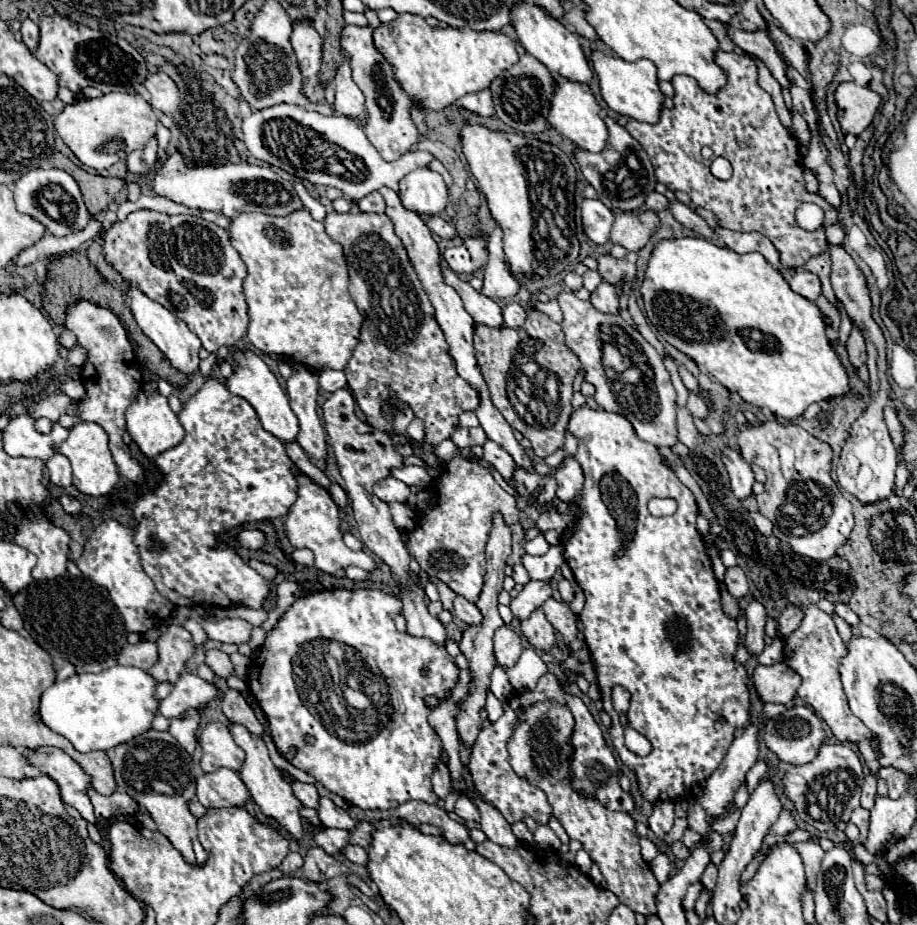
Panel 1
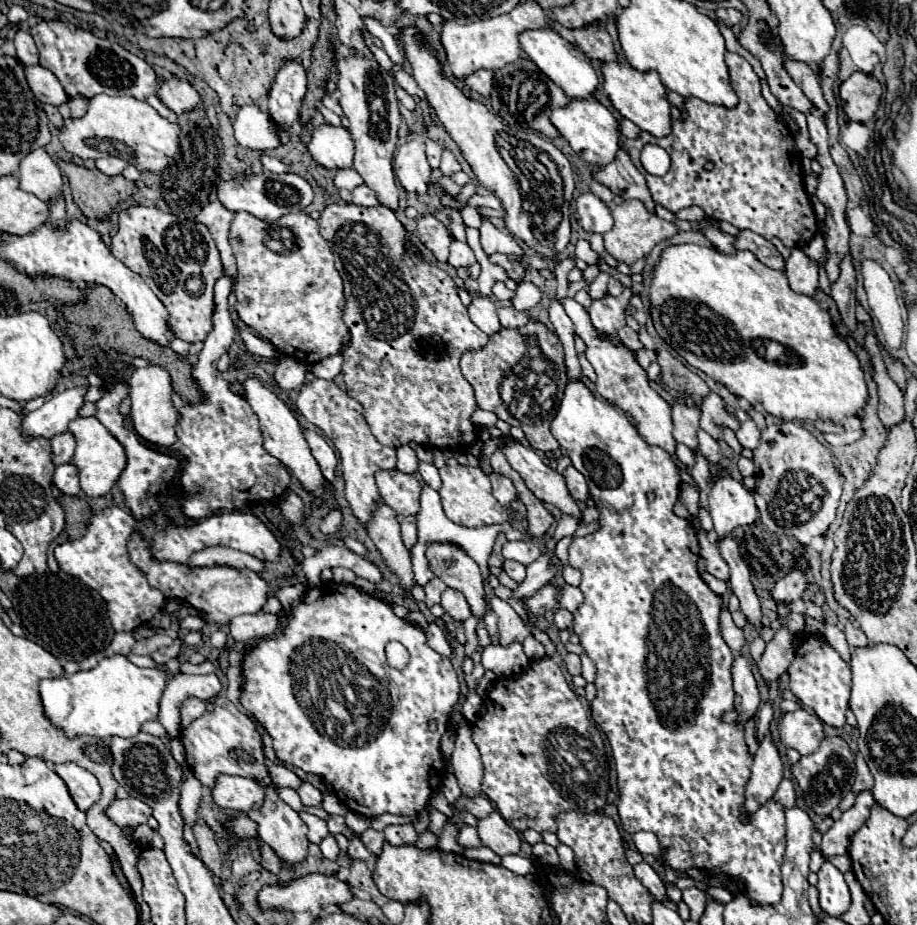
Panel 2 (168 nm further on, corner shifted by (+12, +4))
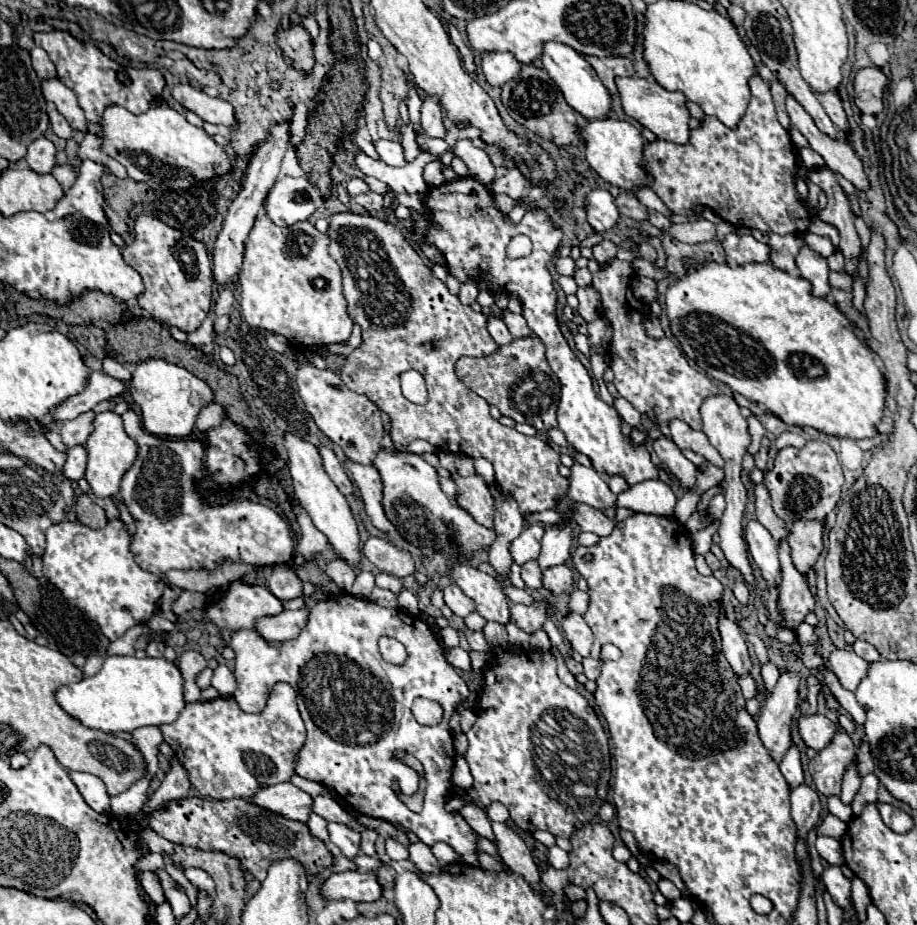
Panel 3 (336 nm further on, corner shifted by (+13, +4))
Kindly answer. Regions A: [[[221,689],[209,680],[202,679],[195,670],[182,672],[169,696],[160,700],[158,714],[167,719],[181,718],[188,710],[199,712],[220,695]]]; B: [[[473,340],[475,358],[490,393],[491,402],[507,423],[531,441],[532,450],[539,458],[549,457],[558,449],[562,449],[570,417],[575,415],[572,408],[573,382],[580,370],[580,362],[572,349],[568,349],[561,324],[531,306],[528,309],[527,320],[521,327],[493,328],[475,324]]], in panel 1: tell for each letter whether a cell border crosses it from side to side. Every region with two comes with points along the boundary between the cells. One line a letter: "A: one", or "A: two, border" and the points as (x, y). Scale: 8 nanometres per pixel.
A: one
B: one

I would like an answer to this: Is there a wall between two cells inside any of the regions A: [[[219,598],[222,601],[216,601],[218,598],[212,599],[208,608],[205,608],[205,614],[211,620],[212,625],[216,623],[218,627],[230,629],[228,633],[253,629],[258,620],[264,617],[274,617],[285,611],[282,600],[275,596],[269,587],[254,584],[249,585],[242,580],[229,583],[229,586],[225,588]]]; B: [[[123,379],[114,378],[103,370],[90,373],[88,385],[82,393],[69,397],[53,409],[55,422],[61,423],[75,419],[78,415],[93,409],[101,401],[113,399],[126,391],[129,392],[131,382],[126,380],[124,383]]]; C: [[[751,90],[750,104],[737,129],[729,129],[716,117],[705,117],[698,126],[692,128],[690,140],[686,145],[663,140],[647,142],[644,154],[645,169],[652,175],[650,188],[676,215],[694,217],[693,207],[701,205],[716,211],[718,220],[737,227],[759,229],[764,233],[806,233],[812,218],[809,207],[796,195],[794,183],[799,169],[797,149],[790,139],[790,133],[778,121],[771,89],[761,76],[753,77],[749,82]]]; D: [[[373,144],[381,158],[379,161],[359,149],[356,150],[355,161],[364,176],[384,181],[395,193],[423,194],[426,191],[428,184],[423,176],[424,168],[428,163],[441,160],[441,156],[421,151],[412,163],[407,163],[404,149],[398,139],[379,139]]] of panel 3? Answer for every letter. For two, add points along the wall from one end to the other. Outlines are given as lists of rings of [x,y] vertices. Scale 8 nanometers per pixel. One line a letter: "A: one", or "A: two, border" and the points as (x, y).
A: one
B: one
C: one
D: two, border (381, 161), (393, 166), (402, 166), (407, 163)

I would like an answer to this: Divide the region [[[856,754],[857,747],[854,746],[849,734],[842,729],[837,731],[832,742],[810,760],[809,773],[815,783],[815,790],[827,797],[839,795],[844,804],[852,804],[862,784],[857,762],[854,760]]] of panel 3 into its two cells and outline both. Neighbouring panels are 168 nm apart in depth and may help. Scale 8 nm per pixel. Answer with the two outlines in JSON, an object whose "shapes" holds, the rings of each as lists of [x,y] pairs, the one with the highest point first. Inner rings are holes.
{"shapes":[[[[842,729],[837,731],[832,742],[810,760],[809,773],[815,783],[815,790],[827,797],[839,795],[846,767],[856,754],[857,747],[849,734]]],[[[852,760],[850,765],[846,767],[846,771],[842,777],[841,792],[839,793],[840,799],[844,804],[852,804],[860,789],[862,779],[857,767],[857,762]]]]}

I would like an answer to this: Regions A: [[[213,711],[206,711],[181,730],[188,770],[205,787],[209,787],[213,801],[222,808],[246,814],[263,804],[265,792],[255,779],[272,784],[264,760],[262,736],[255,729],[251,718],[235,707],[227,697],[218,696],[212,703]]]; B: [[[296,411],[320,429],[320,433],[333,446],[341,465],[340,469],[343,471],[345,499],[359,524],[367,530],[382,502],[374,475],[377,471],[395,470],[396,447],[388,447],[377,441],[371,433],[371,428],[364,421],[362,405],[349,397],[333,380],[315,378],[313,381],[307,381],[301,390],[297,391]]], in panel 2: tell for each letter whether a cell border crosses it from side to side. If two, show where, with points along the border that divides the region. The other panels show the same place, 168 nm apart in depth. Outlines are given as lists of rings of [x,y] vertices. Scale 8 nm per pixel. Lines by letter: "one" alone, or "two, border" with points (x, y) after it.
A: two, border (254, 780), (246, 776), (220, 773), (209, 787)
B: one

